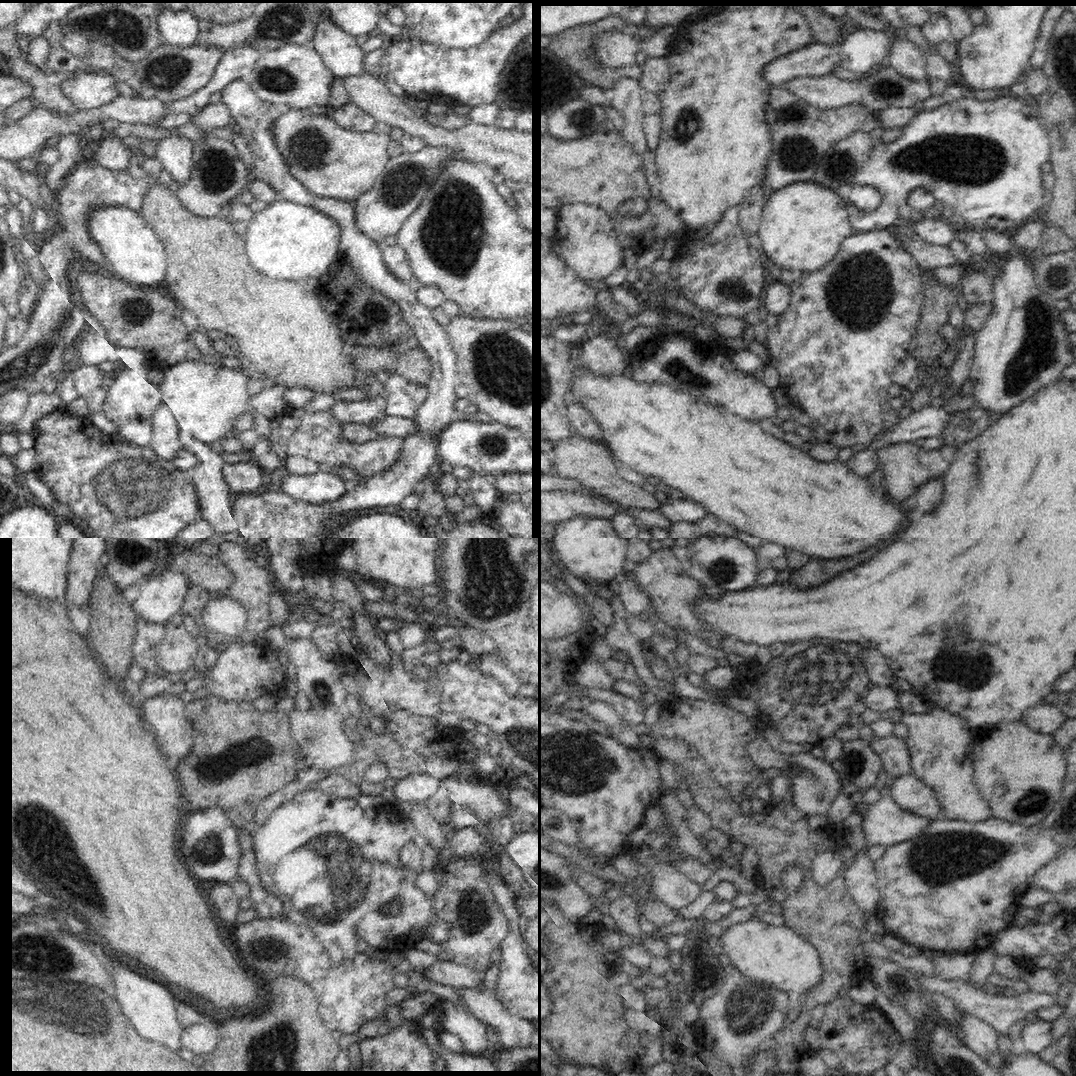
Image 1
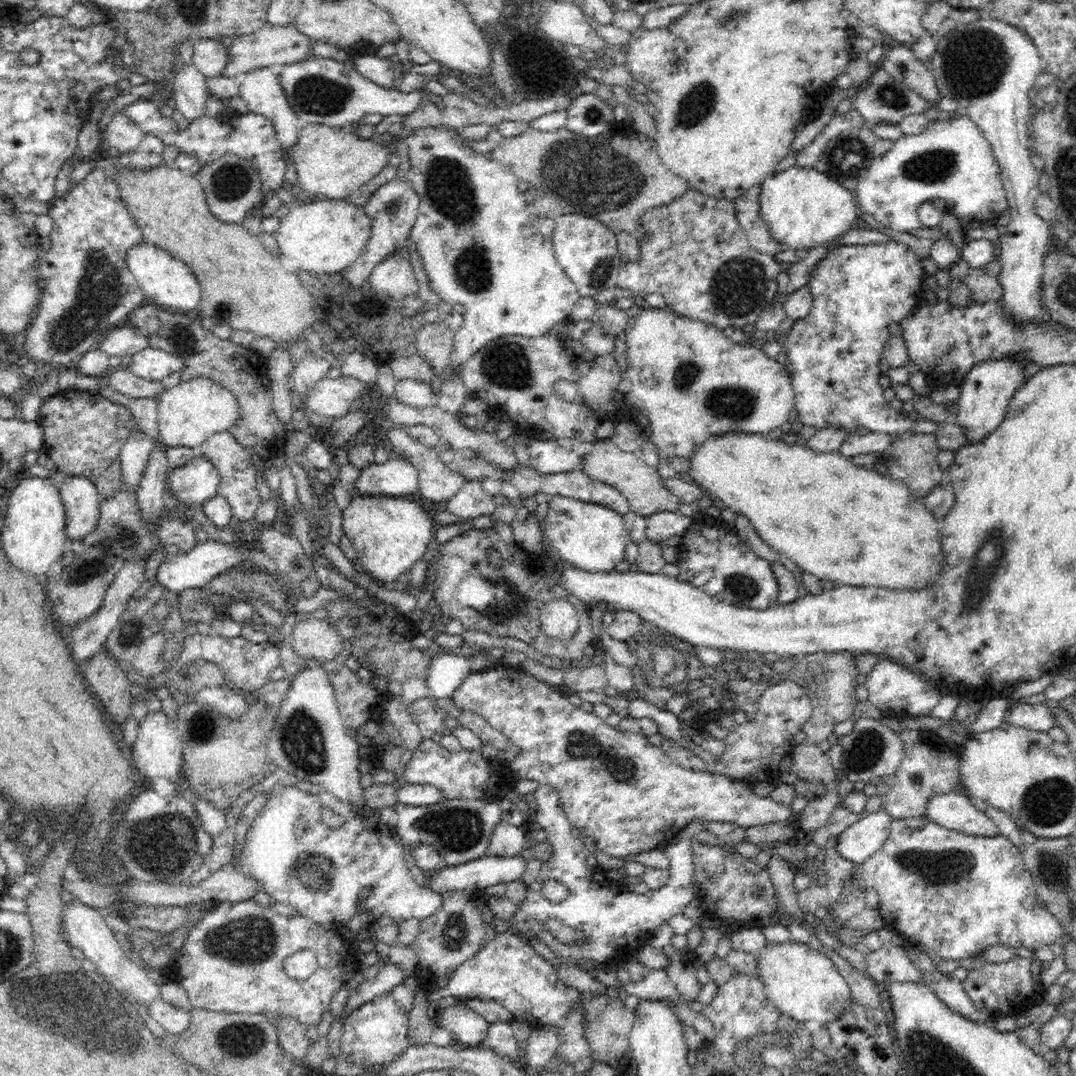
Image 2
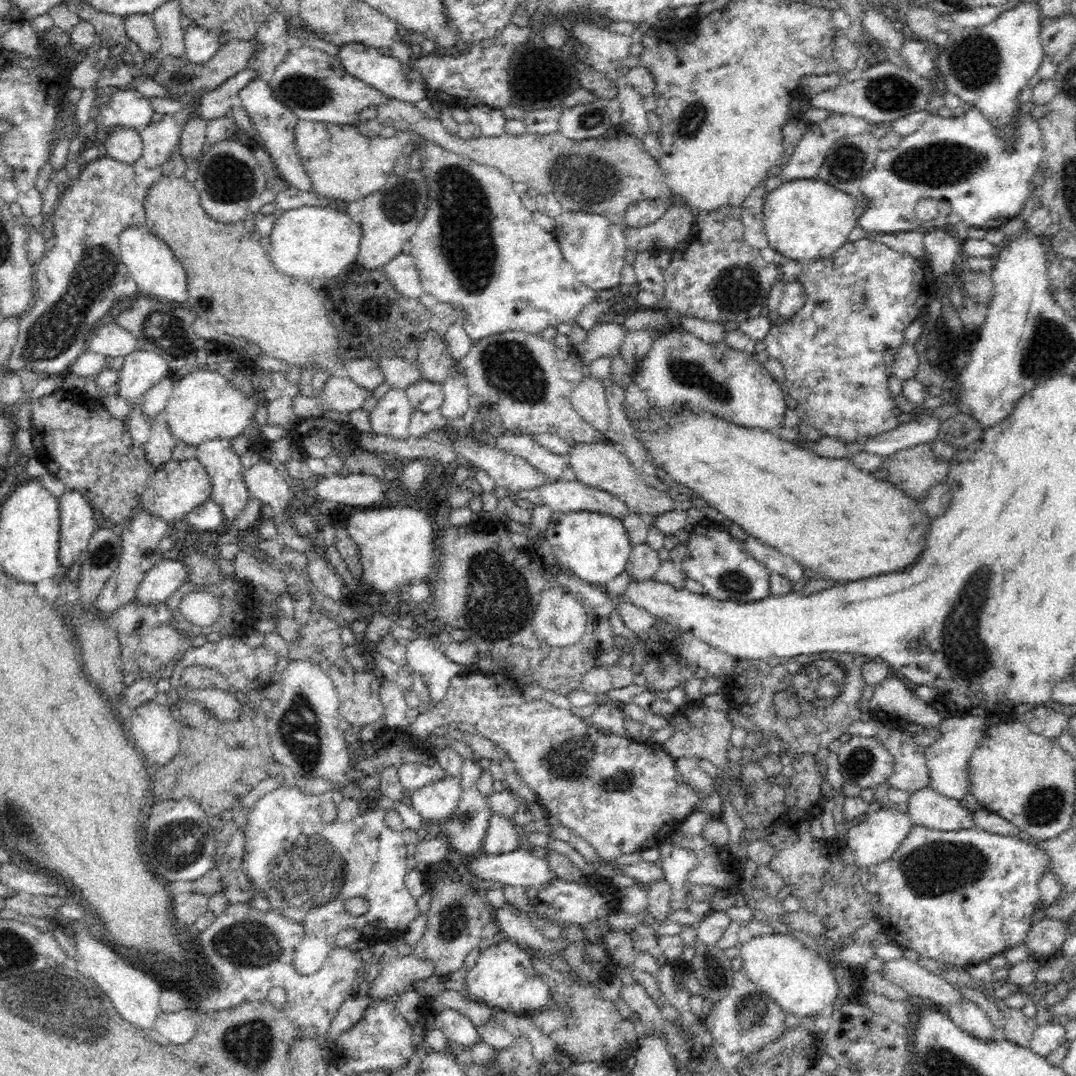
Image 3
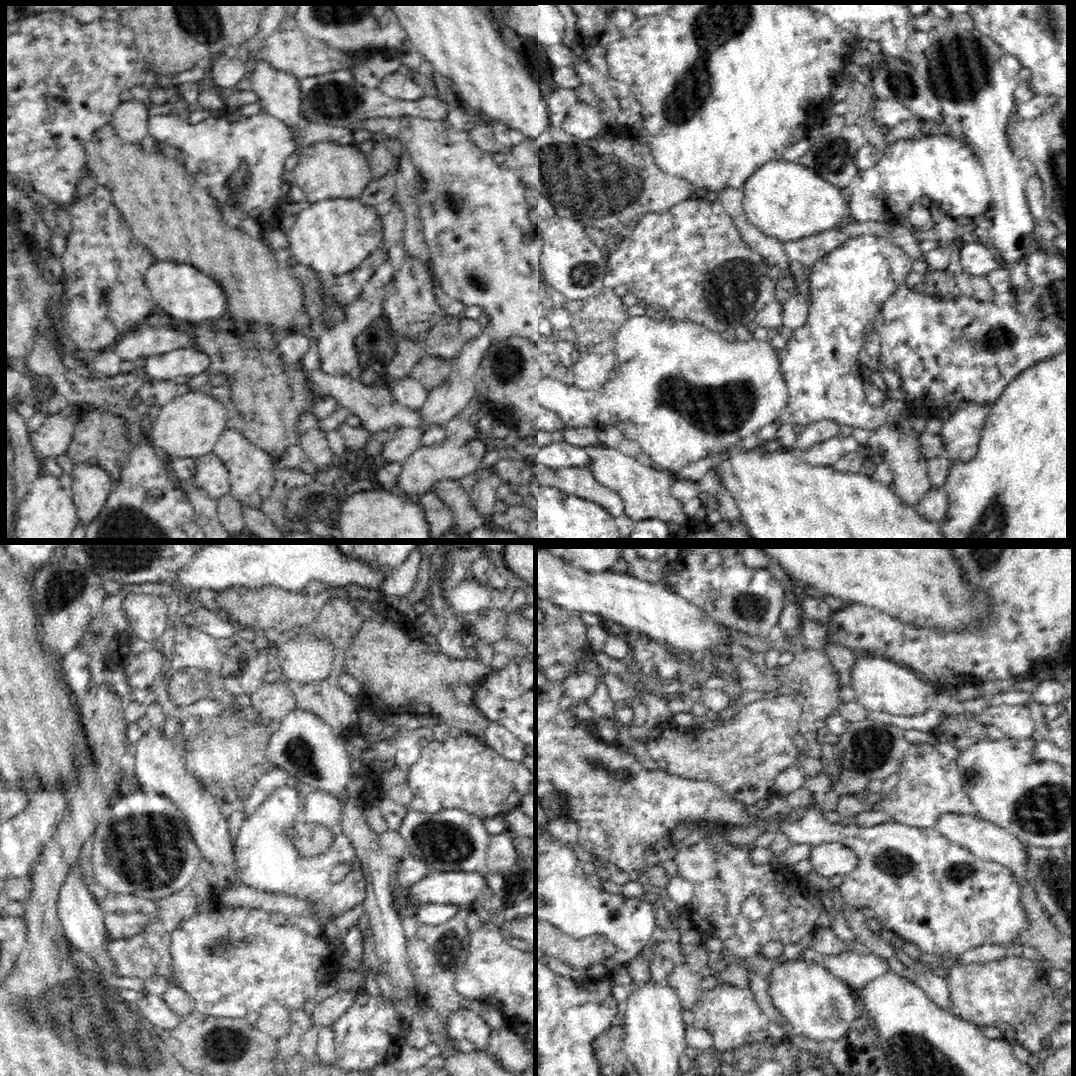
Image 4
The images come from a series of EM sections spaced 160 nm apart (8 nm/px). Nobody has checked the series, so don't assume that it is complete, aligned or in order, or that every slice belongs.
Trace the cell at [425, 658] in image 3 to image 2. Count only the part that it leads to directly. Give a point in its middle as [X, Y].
[445, 675]

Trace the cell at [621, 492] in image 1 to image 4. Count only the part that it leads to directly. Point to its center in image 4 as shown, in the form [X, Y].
[645, 491]

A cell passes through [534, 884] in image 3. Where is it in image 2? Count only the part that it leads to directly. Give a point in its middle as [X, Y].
[476, 876]

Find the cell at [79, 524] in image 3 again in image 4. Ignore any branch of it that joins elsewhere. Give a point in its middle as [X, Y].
[91, 486]

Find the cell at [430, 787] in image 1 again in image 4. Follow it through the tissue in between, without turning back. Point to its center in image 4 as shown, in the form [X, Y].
[462, 773]

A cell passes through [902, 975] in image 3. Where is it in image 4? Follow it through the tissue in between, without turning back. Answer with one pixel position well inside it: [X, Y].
[855, 969]

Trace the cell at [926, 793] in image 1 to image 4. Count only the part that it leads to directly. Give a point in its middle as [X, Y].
[987, 841]

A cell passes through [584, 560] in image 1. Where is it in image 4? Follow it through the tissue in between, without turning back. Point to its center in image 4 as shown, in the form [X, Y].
[580, 530]

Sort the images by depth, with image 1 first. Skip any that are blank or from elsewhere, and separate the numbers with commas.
1, 3, 2, 4

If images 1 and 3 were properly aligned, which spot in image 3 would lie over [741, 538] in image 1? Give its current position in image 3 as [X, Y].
[746, 548]

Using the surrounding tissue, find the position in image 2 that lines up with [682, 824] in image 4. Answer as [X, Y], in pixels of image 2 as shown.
[687, 813]

